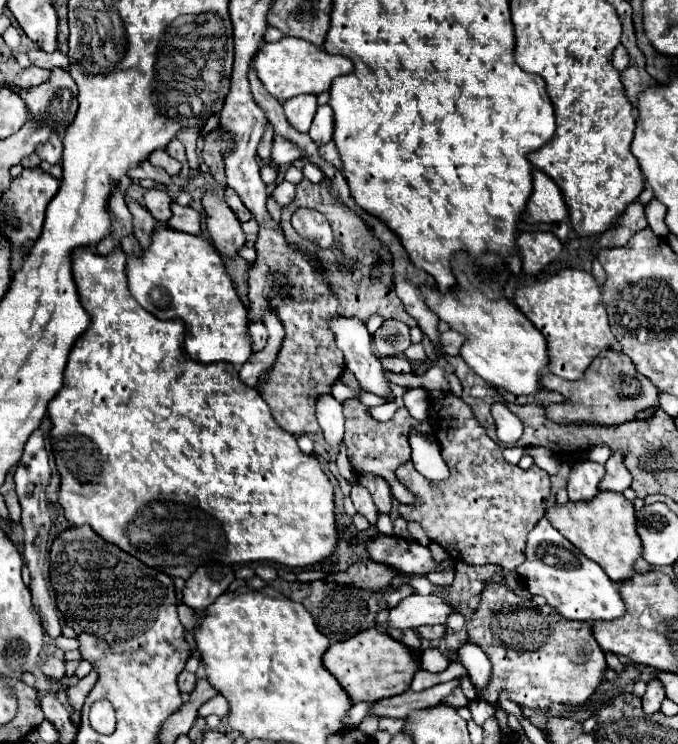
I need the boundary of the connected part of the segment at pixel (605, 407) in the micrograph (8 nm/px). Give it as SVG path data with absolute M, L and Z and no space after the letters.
M604 350L598 358L594 358L586 378L576 382L566 382L556 374L546 372L542 378L542 386L558 390L566 402L564 404L550 404L546 414L550 420L562 424L596 424L596 426L620 426L636 418L638 412L648 410L658 404L658 388L642 374L636 372L636 366L626 354L616 350Z

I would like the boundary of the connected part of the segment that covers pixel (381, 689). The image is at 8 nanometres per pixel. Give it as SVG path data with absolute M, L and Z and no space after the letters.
M368 628L346 642L332 644L324 654L324 666L336 676L352 702L378 702L408 690L414 674L420 670L420 660L406 644L396 642L386 632Z

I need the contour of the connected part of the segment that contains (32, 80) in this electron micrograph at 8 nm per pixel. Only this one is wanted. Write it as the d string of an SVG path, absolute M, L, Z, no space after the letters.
M30 66L16 78L14 84L18 88L34 88L34 86L40 86L42 82L46 82L46 78L50 78L50 70L44 70L44 68L38 68L38 66Z

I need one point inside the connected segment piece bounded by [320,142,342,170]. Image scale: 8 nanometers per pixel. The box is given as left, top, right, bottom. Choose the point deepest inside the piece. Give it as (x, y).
(328, 151)

